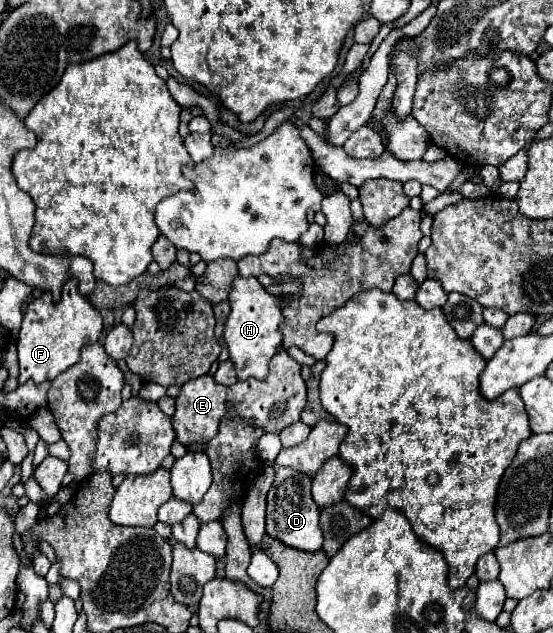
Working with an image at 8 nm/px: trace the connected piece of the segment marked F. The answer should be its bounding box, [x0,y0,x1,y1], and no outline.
[17,281,103,383]

